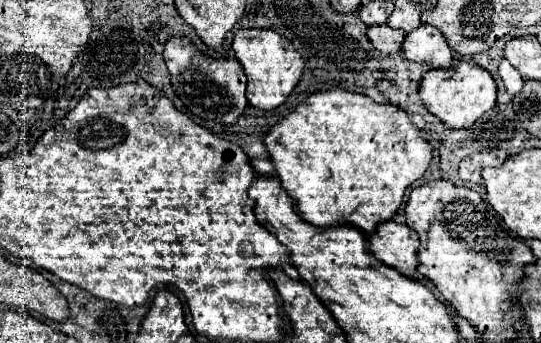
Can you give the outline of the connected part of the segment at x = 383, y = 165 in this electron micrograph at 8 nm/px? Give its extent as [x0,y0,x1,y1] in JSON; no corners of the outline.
[264,89,432,235]

